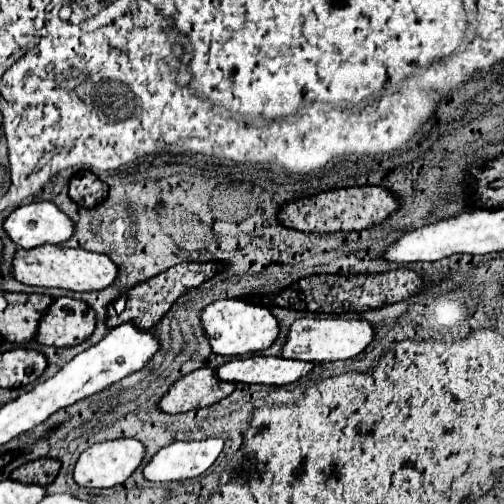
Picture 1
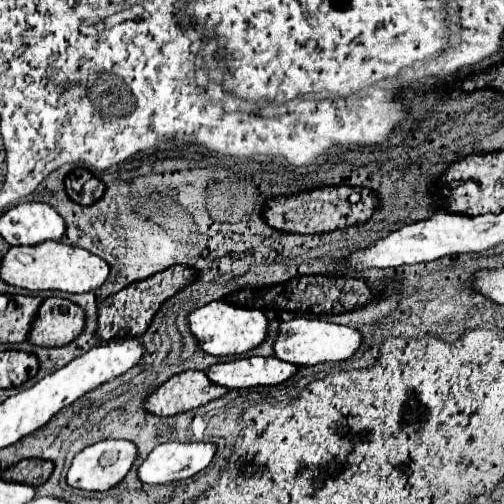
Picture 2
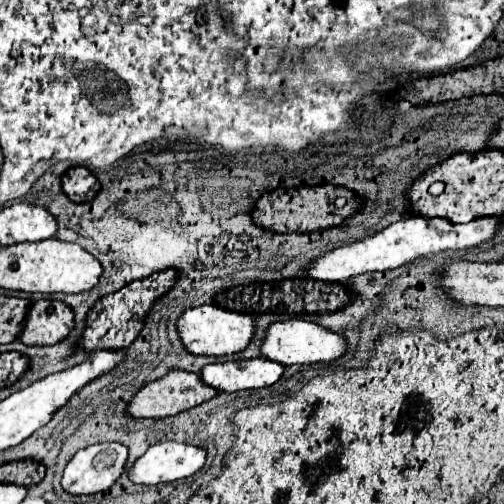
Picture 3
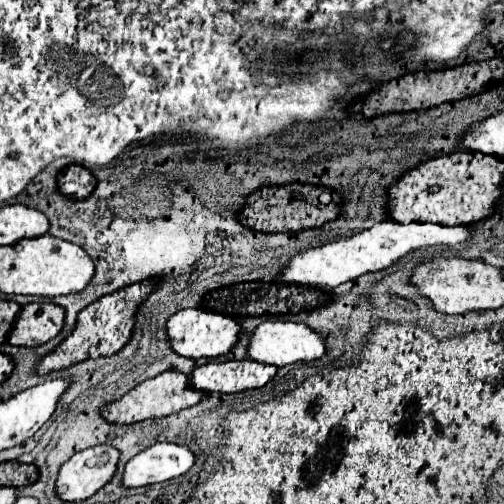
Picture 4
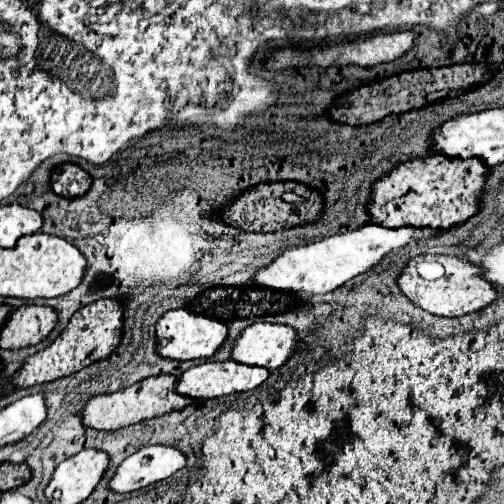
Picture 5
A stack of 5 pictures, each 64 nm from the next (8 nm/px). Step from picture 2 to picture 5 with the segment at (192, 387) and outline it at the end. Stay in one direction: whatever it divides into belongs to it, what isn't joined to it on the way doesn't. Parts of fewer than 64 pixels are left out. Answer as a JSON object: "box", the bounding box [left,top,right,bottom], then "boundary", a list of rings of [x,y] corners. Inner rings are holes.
{"box":[82,376,192,430],"boundary":[[[152,376],[144,378],[124,390],[112,392],[112,394],[100,394],[92,396],[84,410],[82,410],[82,424],[94,430],[120,430],[126,426],[132,426],[136,422],[168,414],[172,410],[180,410],[184,406],[192,404],[192,400],[180,396],[176,392],[176,378],[174,376]]]}

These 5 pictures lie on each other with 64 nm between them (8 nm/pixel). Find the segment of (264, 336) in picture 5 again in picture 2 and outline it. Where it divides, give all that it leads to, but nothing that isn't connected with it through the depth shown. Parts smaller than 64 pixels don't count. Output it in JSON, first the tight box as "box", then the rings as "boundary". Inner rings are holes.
{"box":[274,318,362,366],"boundary":[[[294,318],[288,322],[282,322],[278,328],[278,338],[274,342],[274,356],[288,364],[298,366],[310,366],[320,362],[336,362],[350,358],[362,342],[362,336],[358,330],[342,326],[342,324],[330,324],[322,320],[310,320],[310,318]]]}

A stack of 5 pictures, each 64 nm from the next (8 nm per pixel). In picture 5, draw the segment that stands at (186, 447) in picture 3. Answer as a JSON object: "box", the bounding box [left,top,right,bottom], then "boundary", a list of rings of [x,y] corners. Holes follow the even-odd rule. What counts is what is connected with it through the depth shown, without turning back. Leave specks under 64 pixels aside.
{"box":[108,446,186,494],"boundary":[[[146,446],[124,458],[108,482],[108,490],[128,494],[164,480],[186,466],[186,458],[172,446]]]}

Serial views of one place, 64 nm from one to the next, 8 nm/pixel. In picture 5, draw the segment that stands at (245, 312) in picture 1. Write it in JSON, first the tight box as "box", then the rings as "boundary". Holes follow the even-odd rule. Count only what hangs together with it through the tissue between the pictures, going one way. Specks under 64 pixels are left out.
{"box":[156,310,228,360],"boundary":[[[170,310],[164,312],[156,322],[156,354],[168,360],[196,360],[196,358],[210,358],[218,346],[224,342],[228,330],[224,322],[214,318],[198,316],[188,310]]]}

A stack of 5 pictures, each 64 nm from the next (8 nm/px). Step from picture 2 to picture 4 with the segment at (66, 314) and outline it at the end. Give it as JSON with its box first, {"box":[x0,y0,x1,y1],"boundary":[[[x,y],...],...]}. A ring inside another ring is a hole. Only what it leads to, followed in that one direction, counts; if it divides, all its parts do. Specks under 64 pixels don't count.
{"box":[6,304,64,348],"boundary":[[[26,304],[6,336],[12,346],[34,348],[54,338],[64,324],[64,308],[56,304]]]}

